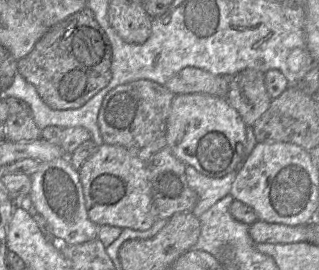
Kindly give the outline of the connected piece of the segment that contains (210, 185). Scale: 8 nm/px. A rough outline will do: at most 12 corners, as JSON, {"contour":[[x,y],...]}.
{"contour":[[186,165],[199,217],[230,194],[237,171],[212,178]]}

